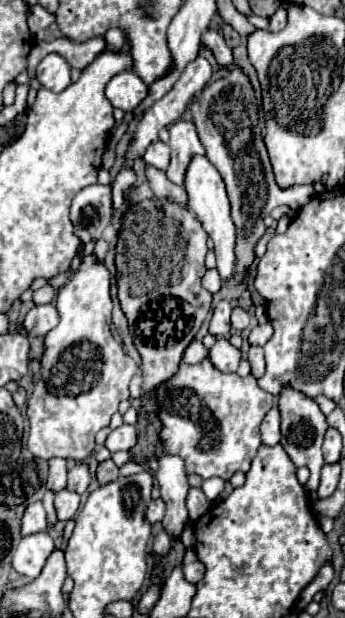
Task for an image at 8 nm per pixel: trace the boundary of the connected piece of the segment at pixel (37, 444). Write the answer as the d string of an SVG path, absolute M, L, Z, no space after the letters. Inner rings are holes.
M88 254L74 276L58 290L56 308L60 324L44 338L42 378L28 400L28 448L38 458L62 456L76 462L84 460L94 450L96 432L108 426L112 414L118 412L118 404L130 398L128 384L138 366L110 332L114 306L110 278L104 262Z

